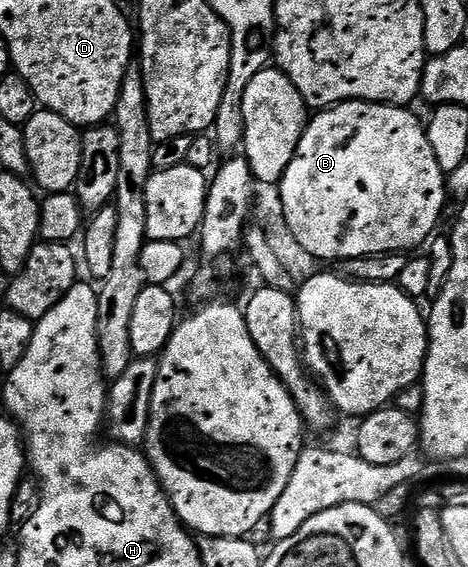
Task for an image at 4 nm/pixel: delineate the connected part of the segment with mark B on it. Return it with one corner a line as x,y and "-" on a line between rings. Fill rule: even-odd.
339,102
336,106
319,109
315,114
318,115
315,118
313,115
307,121
306,130
302,133
300,144
292,156
292,164
288,164
282,181
278,183
280,196
283,198
282,215
286,218
288,228
299,241
301,248
307,249
317,260
324,258
345,260
364,258
367,254
410,252
413,246
420,245
422,241
425,243
435,233
433,230
438,226
438,217
446,206
446,182
448,182
440,164
436,164
436,152
432,152
432,144
428,144
425,125
421,121
418,123
417,116
410,111
410,108
387,106
385,102

